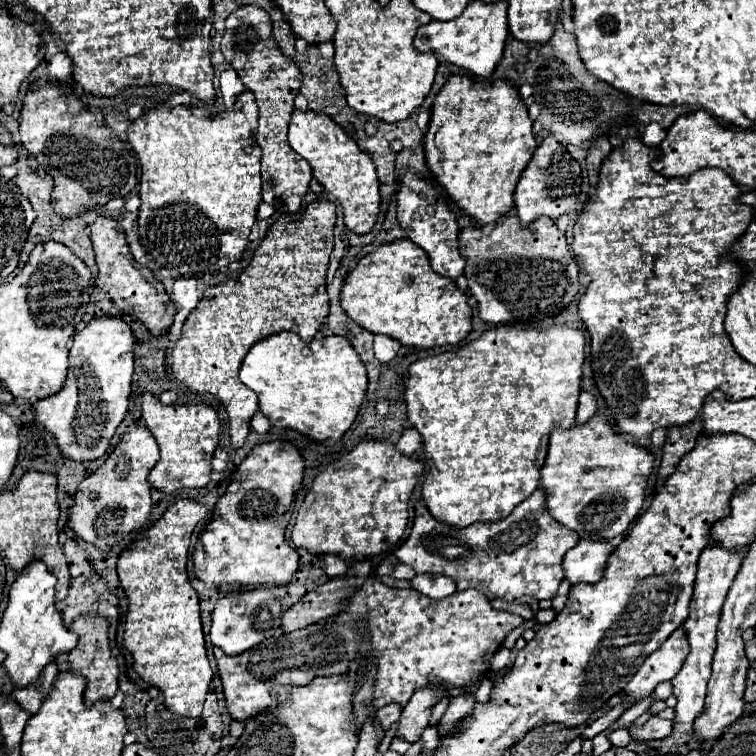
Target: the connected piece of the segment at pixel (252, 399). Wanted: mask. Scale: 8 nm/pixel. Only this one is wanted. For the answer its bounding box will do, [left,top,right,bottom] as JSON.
[172,199,336,449]

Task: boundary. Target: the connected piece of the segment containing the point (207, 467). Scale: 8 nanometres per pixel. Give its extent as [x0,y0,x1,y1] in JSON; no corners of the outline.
[142,393,220,493]

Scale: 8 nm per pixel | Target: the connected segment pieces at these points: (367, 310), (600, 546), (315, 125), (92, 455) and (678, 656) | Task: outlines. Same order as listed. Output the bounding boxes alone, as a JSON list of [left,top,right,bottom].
[[340,239,472,349],[564,541,612,583],[288,109,380,235],[36,315,136,461],[622,627,688,703]]

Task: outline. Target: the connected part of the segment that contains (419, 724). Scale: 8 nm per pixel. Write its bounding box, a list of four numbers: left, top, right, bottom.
[396,687,448,743]

